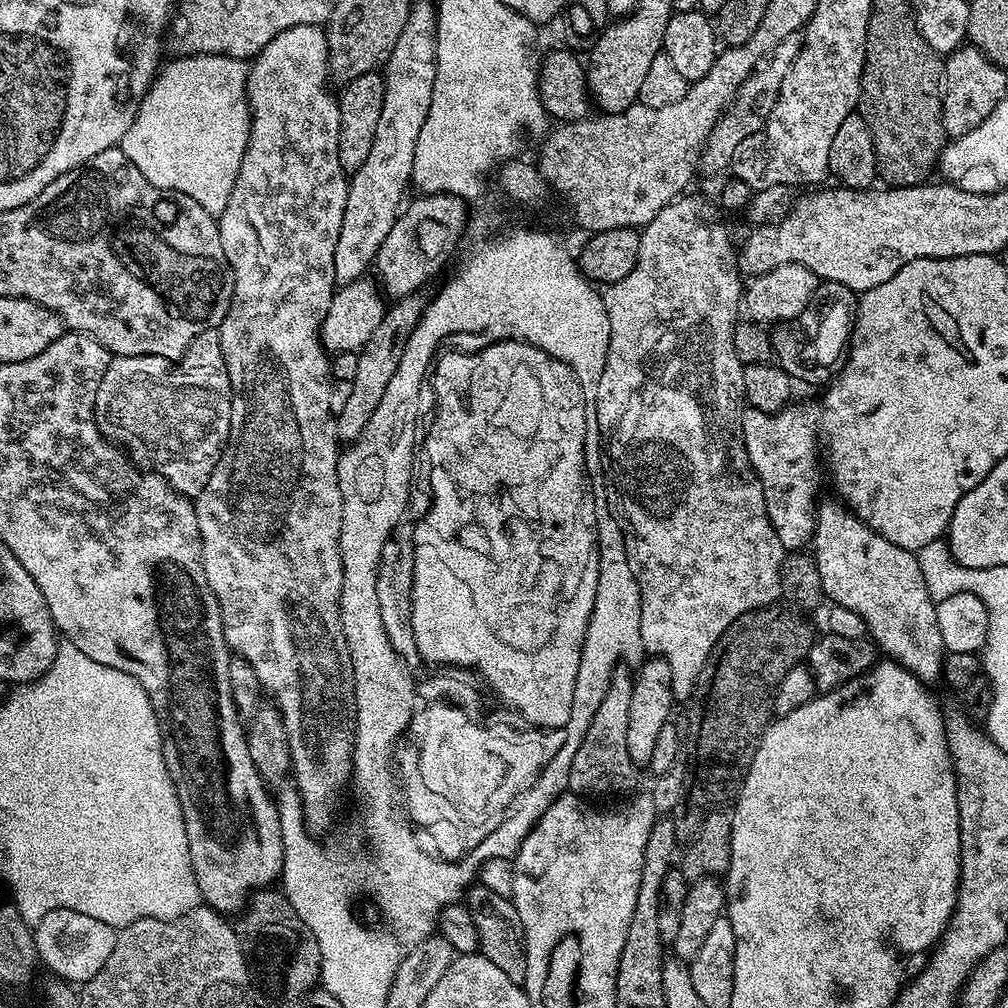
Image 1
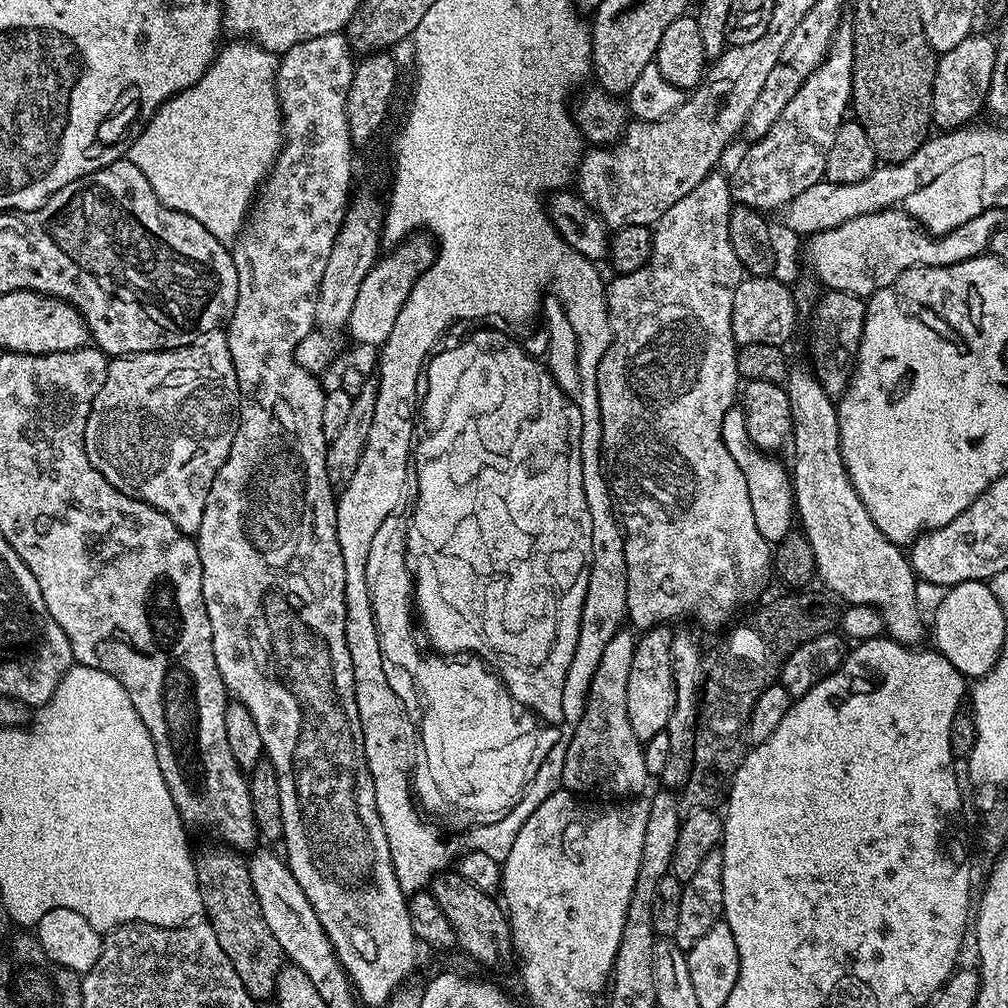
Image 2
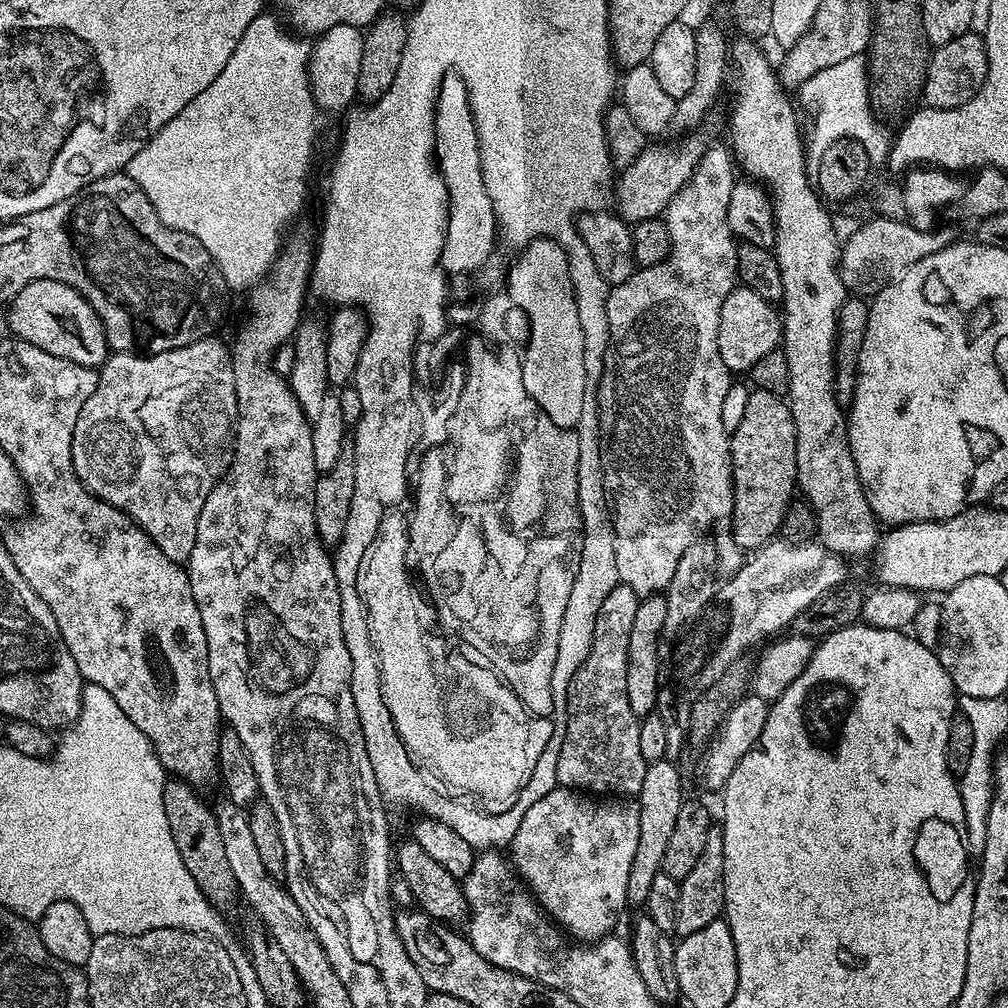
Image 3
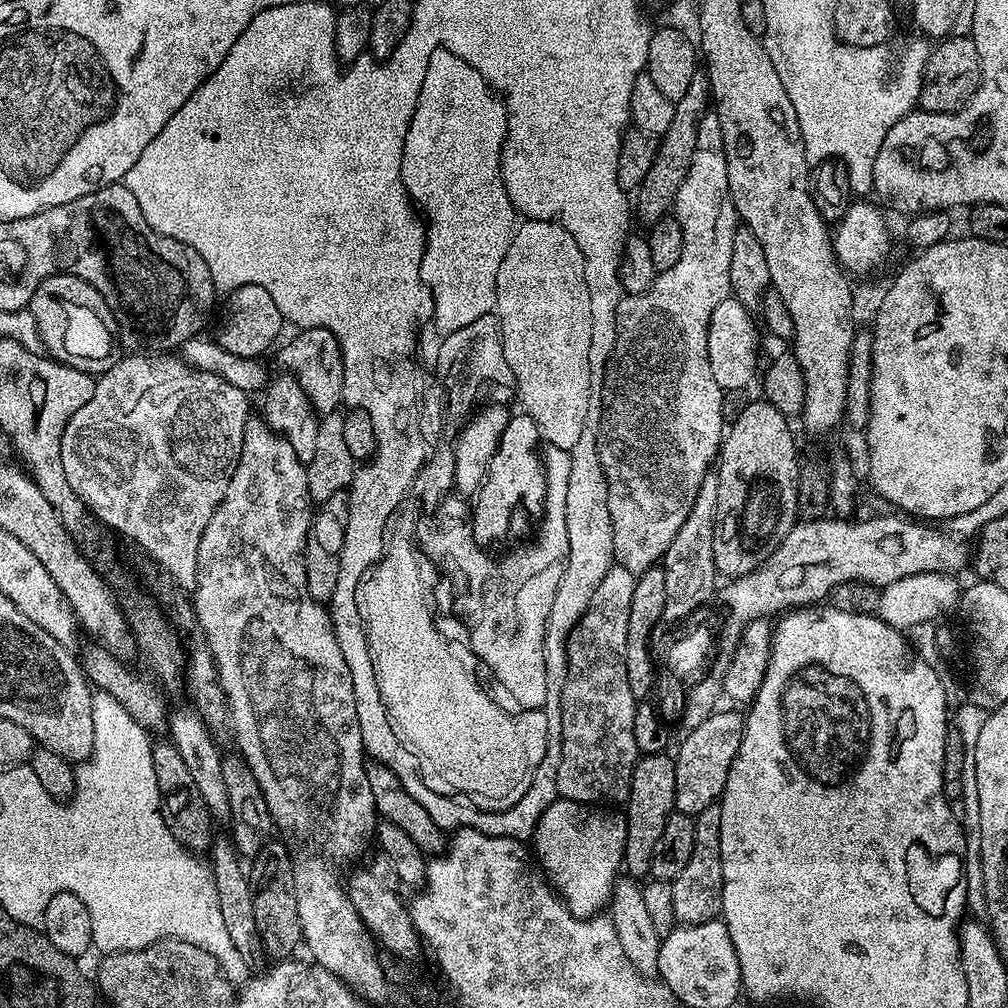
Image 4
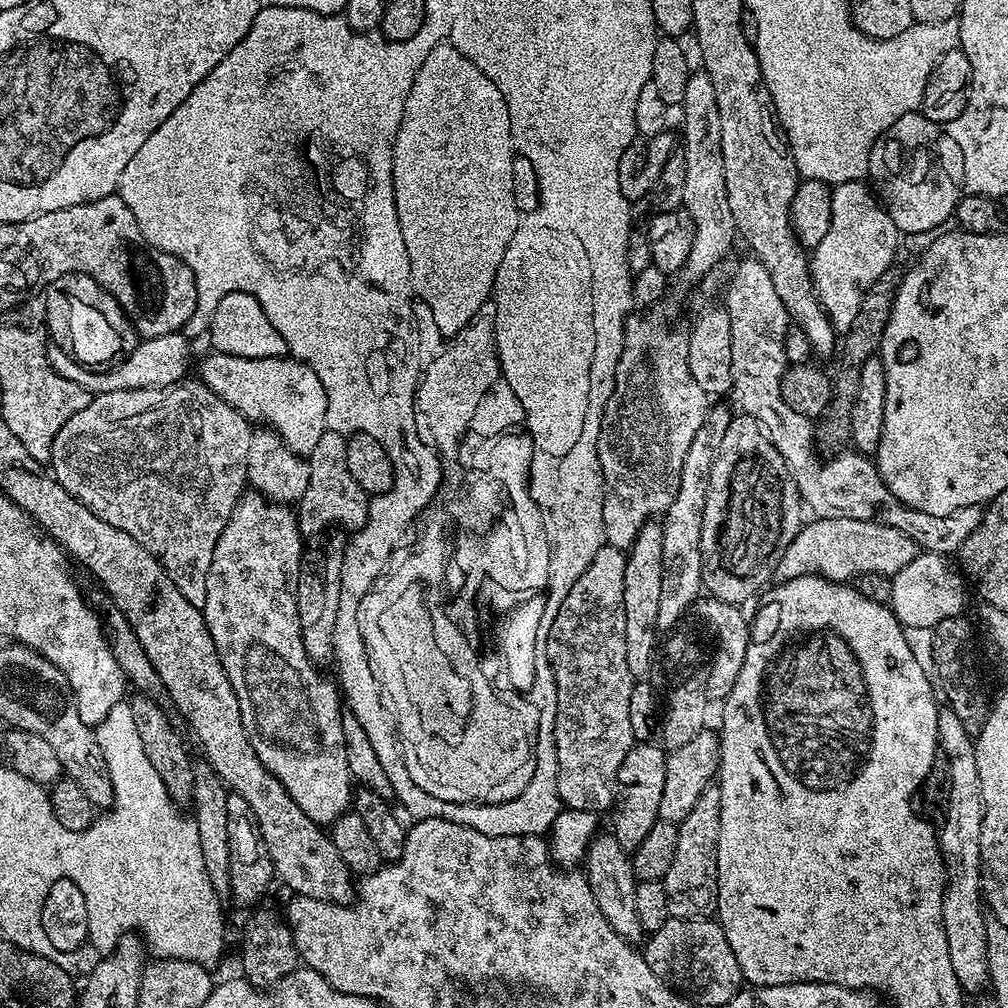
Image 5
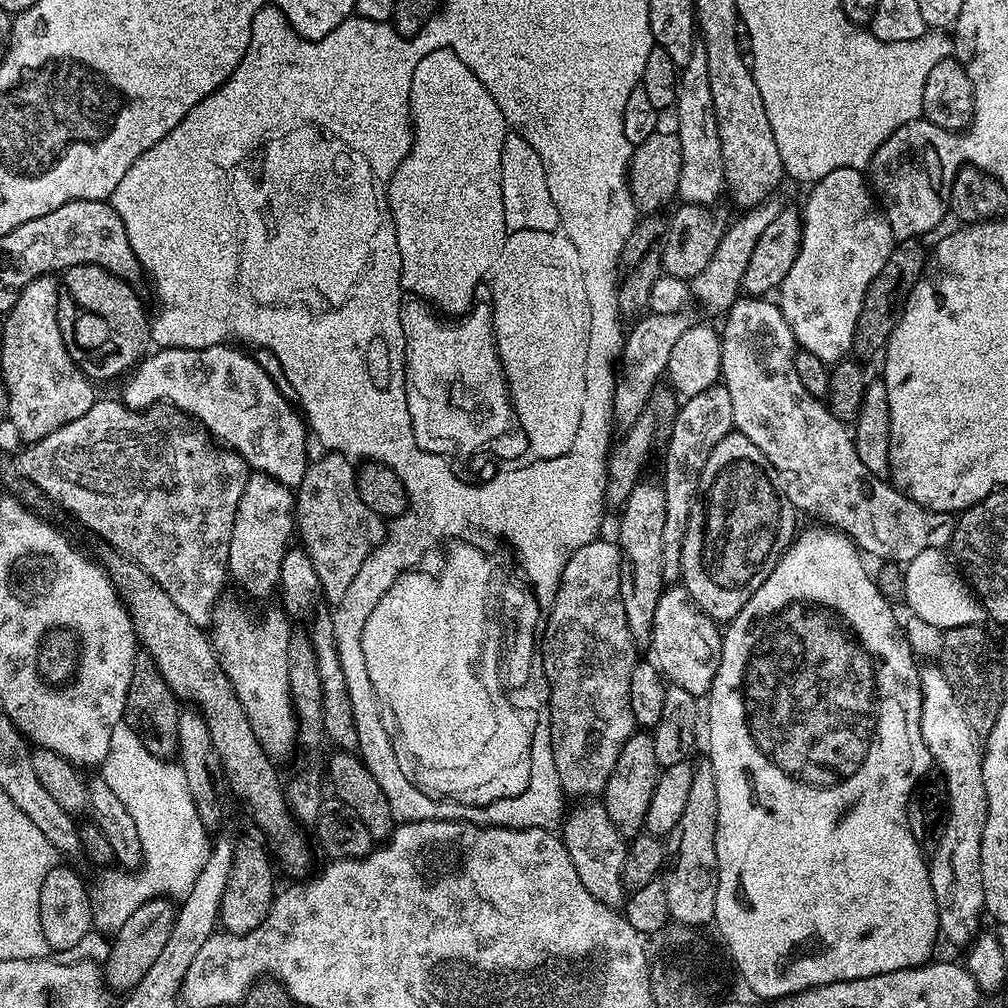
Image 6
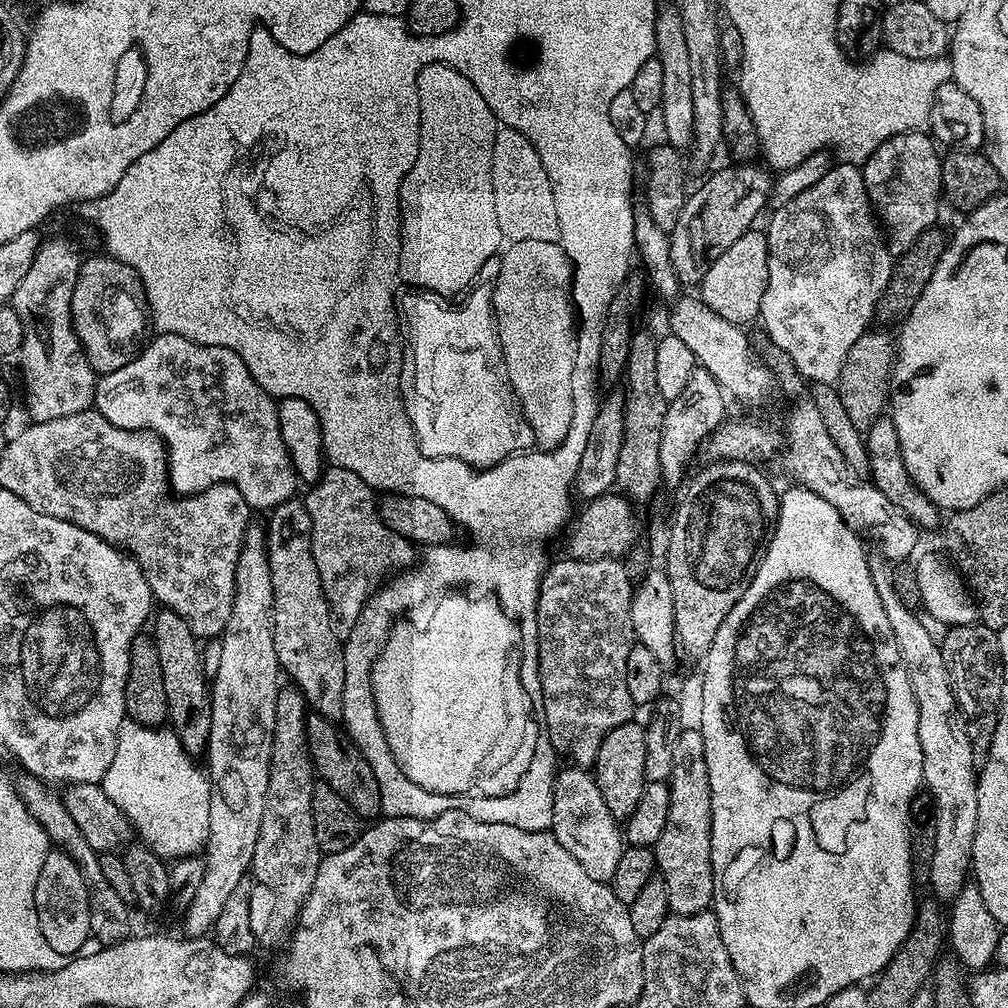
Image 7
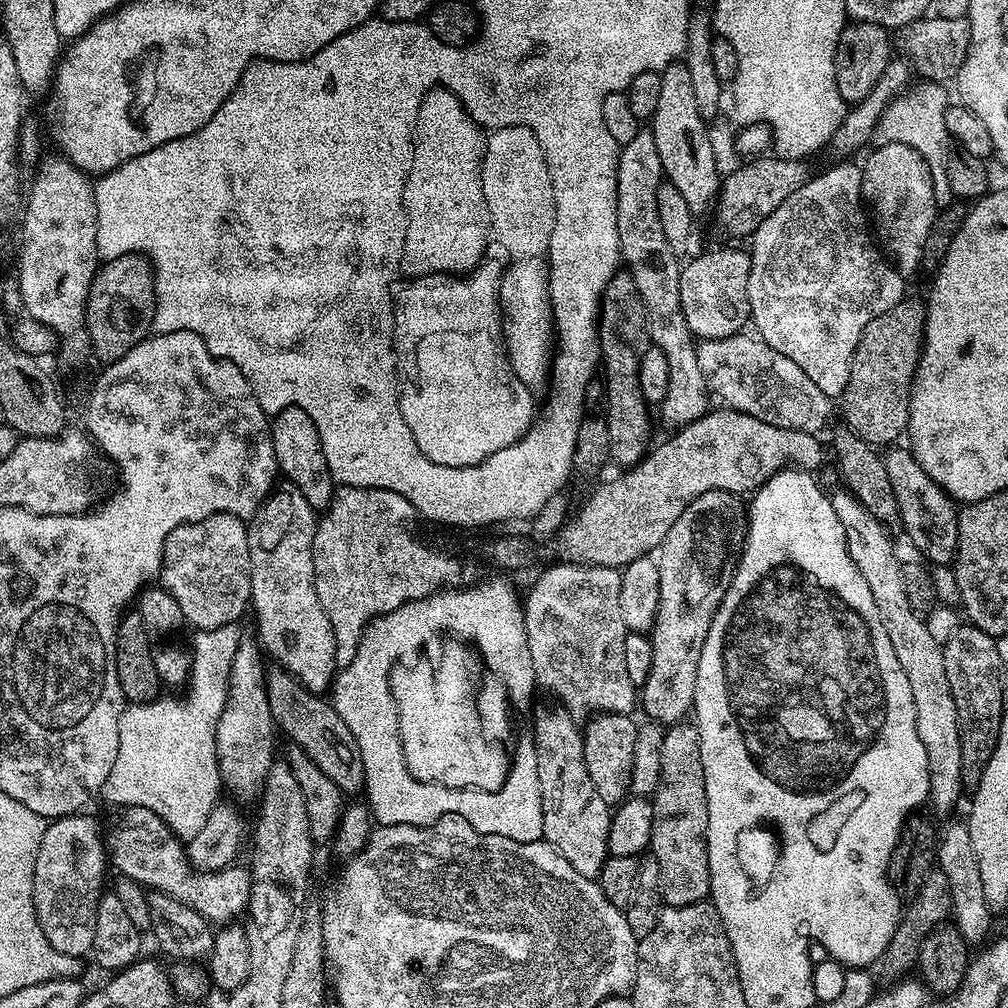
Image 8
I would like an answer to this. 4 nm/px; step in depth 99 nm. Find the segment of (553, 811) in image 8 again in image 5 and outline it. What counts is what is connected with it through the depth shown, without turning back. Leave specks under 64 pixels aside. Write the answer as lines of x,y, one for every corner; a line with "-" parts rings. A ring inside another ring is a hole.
596,834
588,843
588,850
584,853
582,871
588,878
591,893
602,912
603,917
613,926
618,935
631,944
643,939
644,931
638,920
637,902
635,891
638,881
632,872
632,862
629,849
624,848
611,834

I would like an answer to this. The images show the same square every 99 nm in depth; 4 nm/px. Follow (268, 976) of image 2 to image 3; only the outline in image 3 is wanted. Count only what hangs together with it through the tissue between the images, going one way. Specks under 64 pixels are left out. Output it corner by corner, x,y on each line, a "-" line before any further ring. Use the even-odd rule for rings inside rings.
167,779
164,783
163,806
174,834
175,845
182,854
186,870
198,882
202,894
214,908
227,910
238,900
234,874
230,874
230,862
226,862
226,849
222,846
222,834
218,831
215,811
199,796
197,789
185,780

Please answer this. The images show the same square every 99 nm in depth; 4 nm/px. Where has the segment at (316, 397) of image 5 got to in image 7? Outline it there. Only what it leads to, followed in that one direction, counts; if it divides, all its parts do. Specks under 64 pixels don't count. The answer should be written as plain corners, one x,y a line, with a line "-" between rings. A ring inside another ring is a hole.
169,332
156,334
122,370
103,373
96,381
95,411
127,432
151,432
160,437
168,458
168,479
181,497
205,492
212,484
235,484
249,509
277,508
297,495
298,477
279,432
277,401
260,389
234,350
196,344

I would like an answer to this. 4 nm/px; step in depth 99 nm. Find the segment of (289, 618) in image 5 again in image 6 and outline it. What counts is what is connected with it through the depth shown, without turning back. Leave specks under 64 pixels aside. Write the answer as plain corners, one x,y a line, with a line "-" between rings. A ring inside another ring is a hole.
229,598
221,599
212,616
210,636
216,656
220,659
222,670
226,678
232,683
236,691
238,702
243,706
245,715
252,723
252,729
265,752
273,758
284,756
298,740
298,725
296,711
292,708
292,695
290,694
290,662
288,661
288,643
294,635
293,629
288,629
289,617
283,611
268,612
261,624
240,616
240,608

